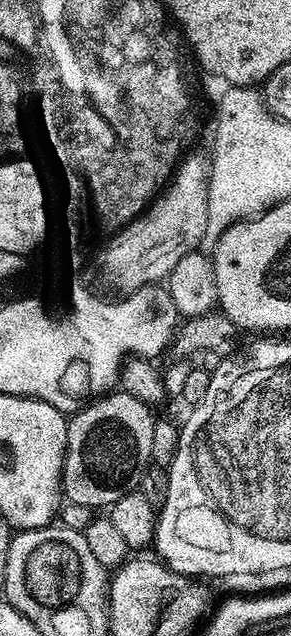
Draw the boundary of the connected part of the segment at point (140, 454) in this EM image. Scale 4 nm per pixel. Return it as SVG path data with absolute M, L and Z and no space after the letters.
M118 389L69 416L66 424L66 456L62 466L62 493L66 503L109 509L113 503L120 501L120 497L141 488L144 473L152 466L152 433L156 415L150 411L153 410L147 404L135 402L128 392Z

